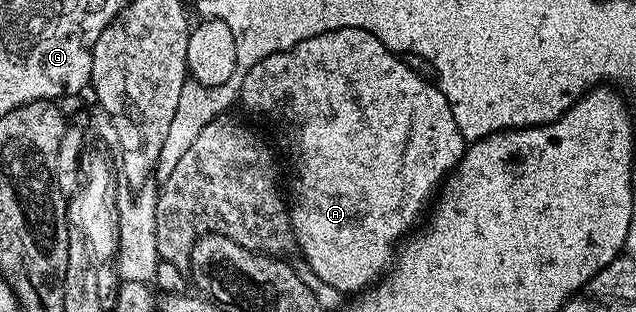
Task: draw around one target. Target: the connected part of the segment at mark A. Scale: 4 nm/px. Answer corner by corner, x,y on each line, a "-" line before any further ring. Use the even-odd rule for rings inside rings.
337,29
328,31
324,35
316,35
312,39
304,39
304,43
296,43
296,47
288,51
268,55
268,59
260,59
256,67
245,70
243,77
246,78
241,78
240,81
241,104
243,106
246,104
254,113
274,113
275,123
282,125
282,133
286,136
286,145
291,153
290,161
298,172
298,186
294,189
294,201
292,197
292,204
289,206
290,222
294,225
294,240
297,248
299,250
302,248
311,271
324,284
331,285
342,293
350,293
349,295
361,294
382,280
395,260
400,242
423,220
428,206
435,200
444,182
458,168
463,155
466,154
468,144
466,135
460,131
460,127
456,127
456,119
452,115
452,107
448,107
448,99
444,99
444,95
433,80
425,81
412,66
405,65
402,61
405,60
399,54
384,47
384,43
380,43
380,39
376,39
376,35
368,31

